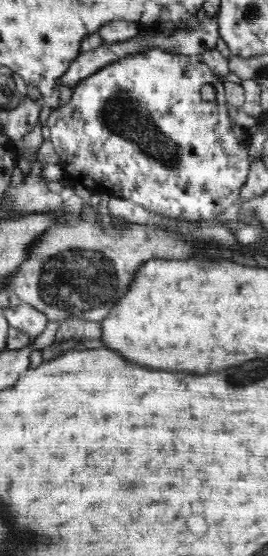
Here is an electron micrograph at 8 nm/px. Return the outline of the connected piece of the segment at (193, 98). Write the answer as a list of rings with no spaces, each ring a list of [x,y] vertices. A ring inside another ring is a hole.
[[[151,48],[138,54],[126,55],[118,61],[102,67],[100,71],[94,72],[94,75],[90,75],[90,77],[86,77],[86,79],[76,84],[72,90],[73,94],[68,103],[52,110],[47,119],[52,145],[58,157],[60,157],[60,165],[72,180],[81,182],[100,194],[109,193],[116,199],[132,199],[134,203],[142,205],[144,209],[150,212],[154,211],[165,217],[190,222],[210,219],[212,215],[225,211],[238,199],[240,190],[246,184],[247,175],[249,174],[251,161],[248,158],[248,149],[250,149],[251,135],[248,130],[238,126],[230,118],[226,108],[224,82],[216,76],[210,67],[201,62],[199,56],[170,54],[162,51],[162,49]],[[205,83],[209,83],[216,90],[216,98],[213,102],[202,100],[200,96],[200,88]]]

